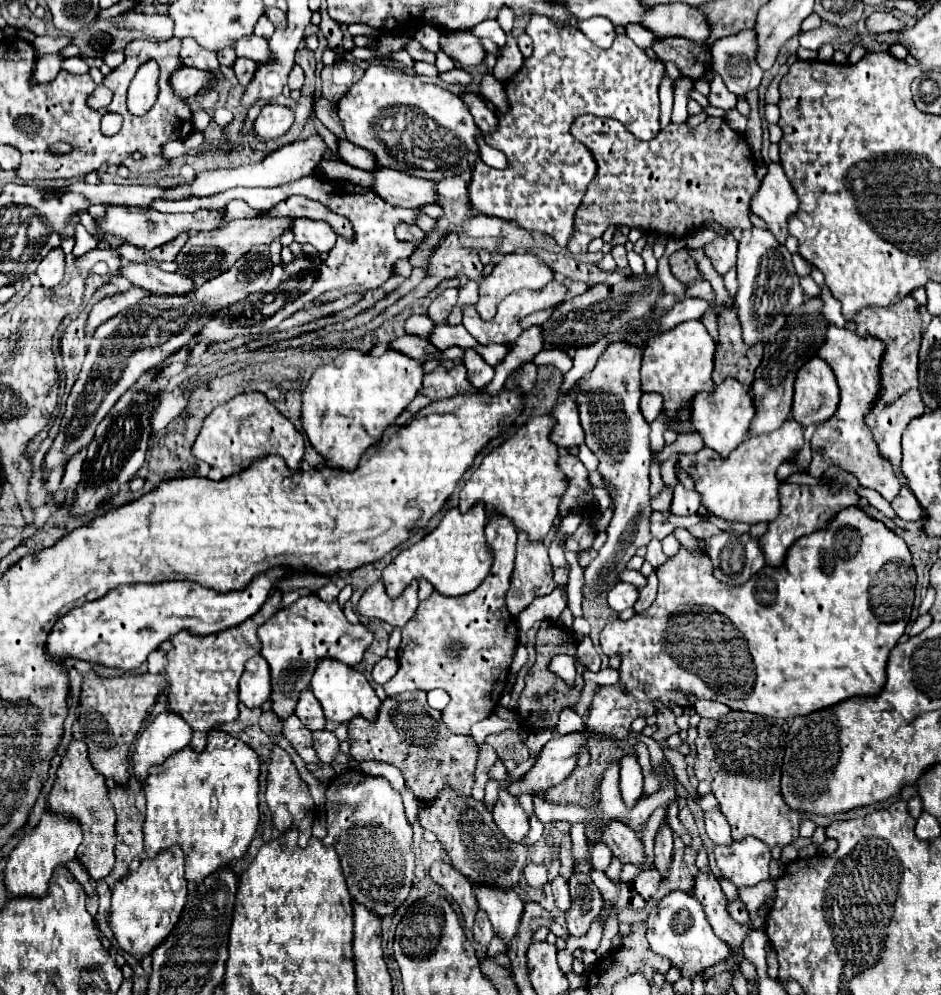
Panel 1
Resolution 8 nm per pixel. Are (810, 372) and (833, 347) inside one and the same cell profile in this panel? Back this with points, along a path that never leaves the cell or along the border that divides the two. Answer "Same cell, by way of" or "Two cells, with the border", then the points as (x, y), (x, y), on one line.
Two cells, with the border (817, 355), (832, 368), (832, 372), (836, 375), (840, 395), (837, 412), (834, 412), (834, 415), (830, 416), (829, 420), (817, 425)

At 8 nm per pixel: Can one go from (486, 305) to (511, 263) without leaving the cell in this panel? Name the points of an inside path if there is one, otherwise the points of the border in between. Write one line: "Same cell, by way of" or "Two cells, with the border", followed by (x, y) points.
Same cell, by way of (503, 287)

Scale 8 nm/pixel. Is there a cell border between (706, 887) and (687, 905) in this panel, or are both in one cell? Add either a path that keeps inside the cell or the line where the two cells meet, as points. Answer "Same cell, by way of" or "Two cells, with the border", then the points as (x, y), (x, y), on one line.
Two cells, with the border (691, 893), (702, 904), (714, 934), (717, 934), (720, 940), (726, 942), (727, 947), (732, 947), (738, 953)

